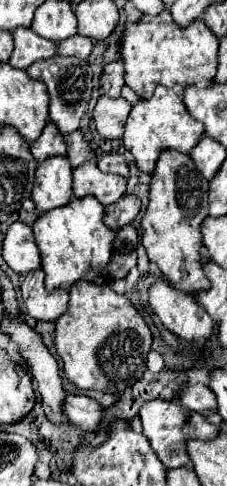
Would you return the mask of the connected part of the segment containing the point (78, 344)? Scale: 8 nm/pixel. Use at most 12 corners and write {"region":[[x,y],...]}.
{"region":[[75,283],[55,347],[75,387],[117,395],[153,343],[133,303]]}

